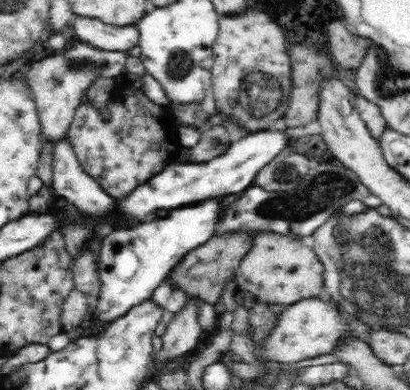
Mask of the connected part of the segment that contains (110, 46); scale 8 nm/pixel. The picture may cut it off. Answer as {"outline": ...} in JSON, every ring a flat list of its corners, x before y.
{"outline":[[85,16,75,18,73,28,75,35,89,45,95,45,103,50,121,51,127,54,127,50,139,43,140,33,136,26,115,28]]}

